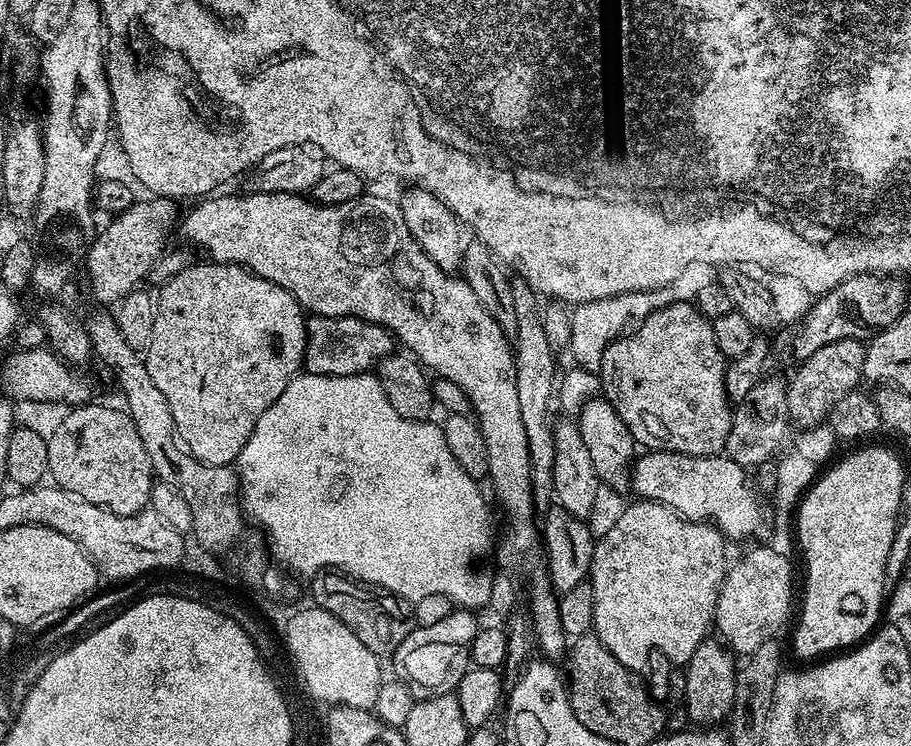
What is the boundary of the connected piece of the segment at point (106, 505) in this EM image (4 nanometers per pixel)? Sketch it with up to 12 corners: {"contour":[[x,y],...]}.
{"contour":[[89,402],[48,442],[48,471],[105,512],[149,507],[154,473],[127,411]]}

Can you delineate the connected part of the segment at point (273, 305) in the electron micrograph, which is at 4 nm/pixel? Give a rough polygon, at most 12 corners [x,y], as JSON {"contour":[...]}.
{"contour":[[242,265],[155,297],[177,437],[236,461],[301,371],[306,312]]}

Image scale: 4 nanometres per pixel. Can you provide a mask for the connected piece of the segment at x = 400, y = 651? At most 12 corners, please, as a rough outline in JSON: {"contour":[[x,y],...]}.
{"contour":[[471,611],[413,627],[390,656],[428,694],[455,693],[478,631]]}

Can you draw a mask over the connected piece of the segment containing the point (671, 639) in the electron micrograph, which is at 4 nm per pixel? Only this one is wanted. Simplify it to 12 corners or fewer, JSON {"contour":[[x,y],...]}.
{"contour":[[636,498],[596,542],[594,634],[684,666],[726,537]]}

